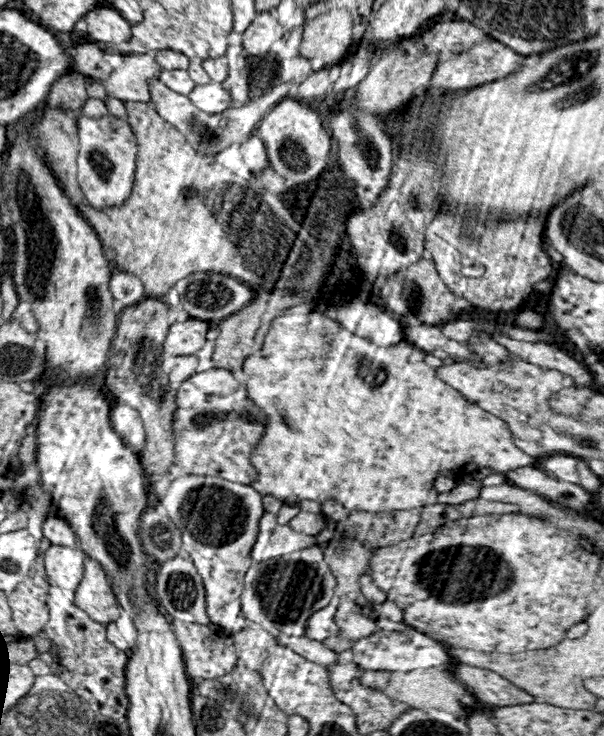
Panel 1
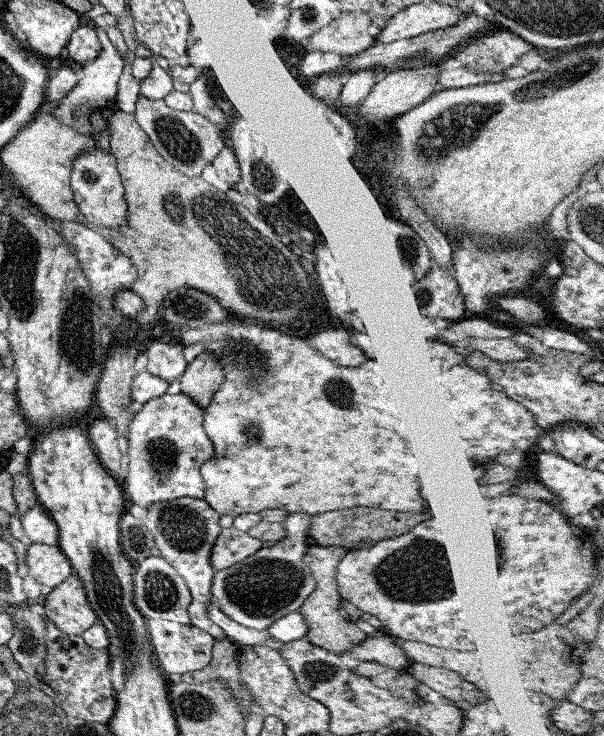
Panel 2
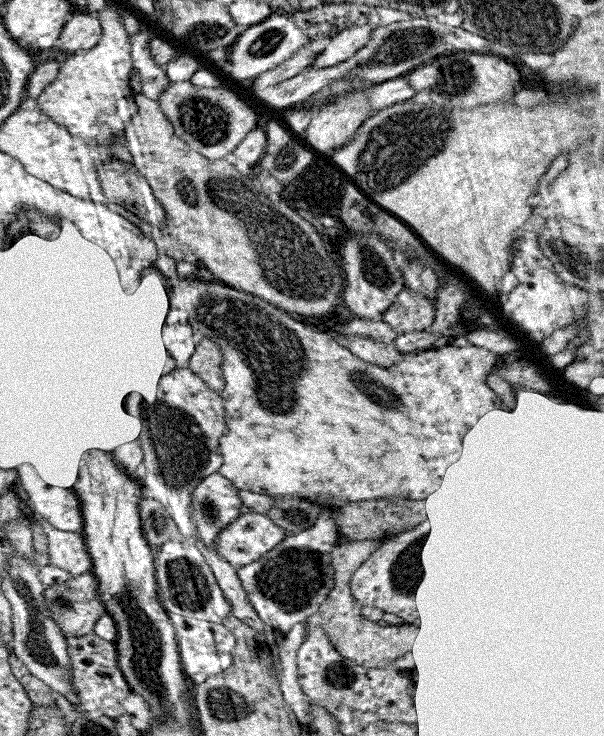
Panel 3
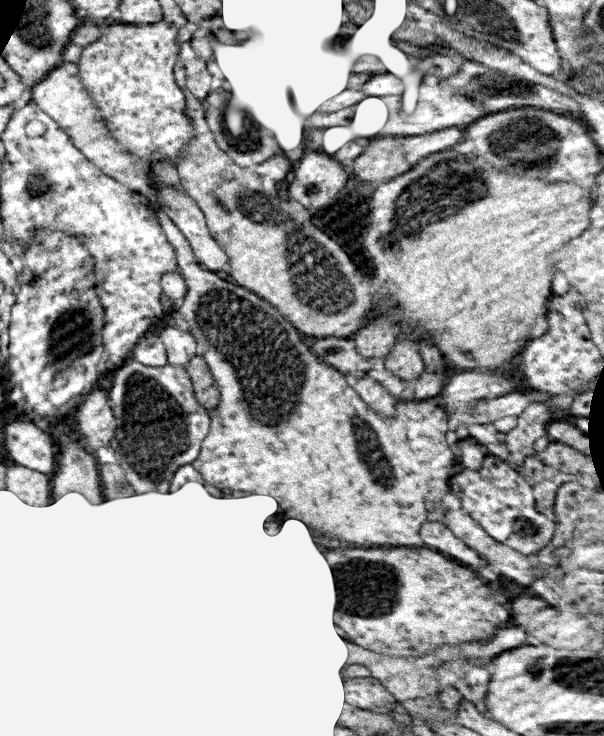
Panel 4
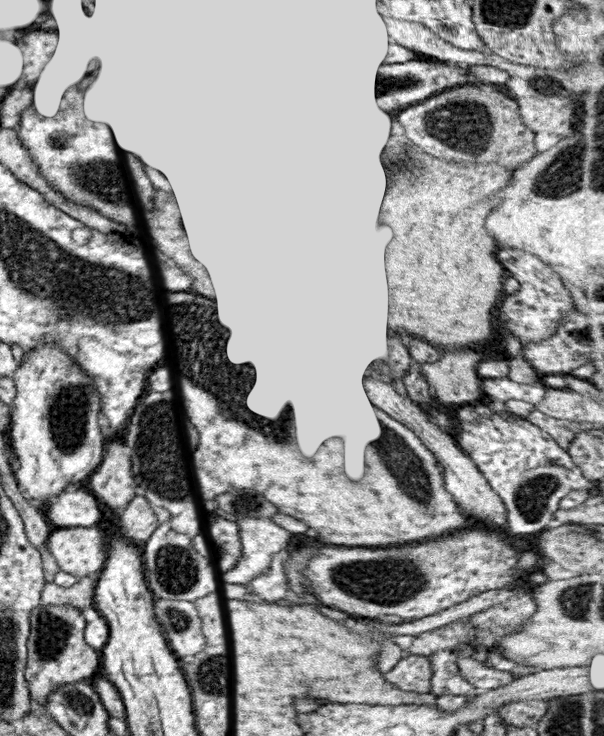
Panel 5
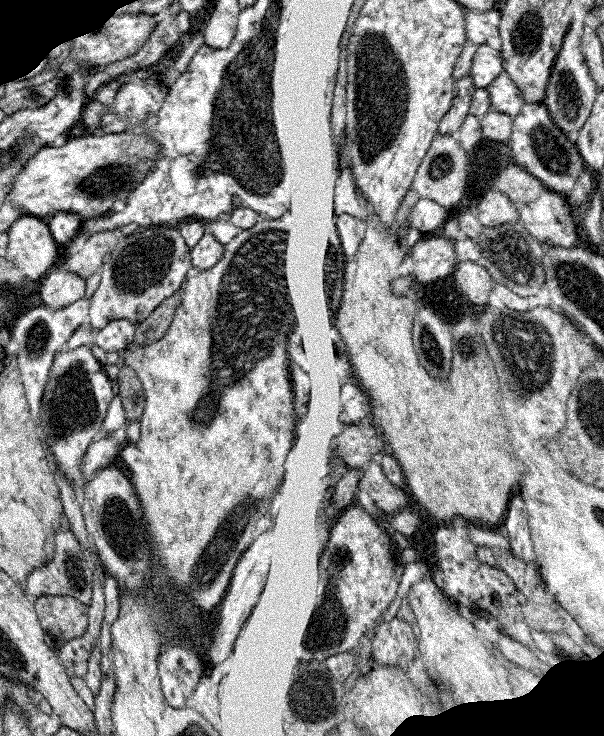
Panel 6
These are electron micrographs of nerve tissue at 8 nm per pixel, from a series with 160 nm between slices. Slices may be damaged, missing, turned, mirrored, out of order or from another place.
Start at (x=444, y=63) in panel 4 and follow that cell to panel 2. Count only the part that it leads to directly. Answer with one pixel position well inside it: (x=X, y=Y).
(x=314, y=8)

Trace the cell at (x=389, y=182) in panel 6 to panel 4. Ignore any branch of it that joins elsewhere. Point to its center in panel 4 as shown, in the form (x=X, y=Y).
(x=129, y=73)

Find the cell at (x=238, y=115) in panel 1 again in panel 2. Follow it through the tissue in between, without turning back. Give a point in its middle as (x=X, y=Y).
(x=186, y=141)

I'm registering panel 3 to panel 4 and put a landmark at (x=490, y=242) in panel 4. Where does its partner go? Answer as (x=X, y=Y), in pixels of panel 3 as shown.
(x=442, y=206)

